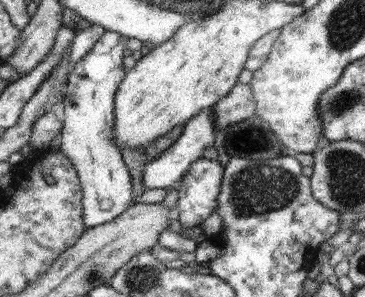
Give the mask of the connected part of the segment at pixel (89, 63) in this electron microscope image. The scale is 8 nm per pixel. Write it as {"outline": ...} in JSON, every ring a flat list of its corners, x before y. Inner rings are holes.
{"outline":[[104,31,92,52,82,61,76,62,69,72,66,94,60,106,62,133,58,136,58,145,64,156,68,156,75,165,82,182,83,218,86,228,118,218,134,203,132,177,114,137,115,95,127,74,123,63,125,48,127,42,124,36,118,32],[104,200,112,202,112,207,108,210,100,206,100,202]]}

